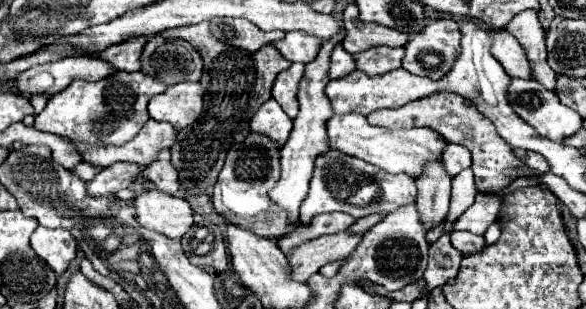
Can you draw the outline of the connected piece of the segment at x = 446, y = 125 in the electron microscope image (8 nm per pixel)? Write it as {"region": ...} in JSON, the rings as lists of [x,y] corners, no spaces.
{"region":[[[435,94],[423,100],[415,100],[411,104],[397,110],[377,110],[367,116],[367,122],[371,126],[383,126],[383,128],[415,128],[415,126],[427,126],[435,132],[439,132],[447,142],[465,146],[473,156],[473,174],[475,174],[475,188],[483,194],[497,194],[503,188],[507,188],[519,174],[513,172],[513,168],[525,168],[525,164],[513,154],[511,146],[497,134],[495,126],[485,118],[479,116],[479,110],[469,102],[463,100],[463,96],[455,94]]]}

